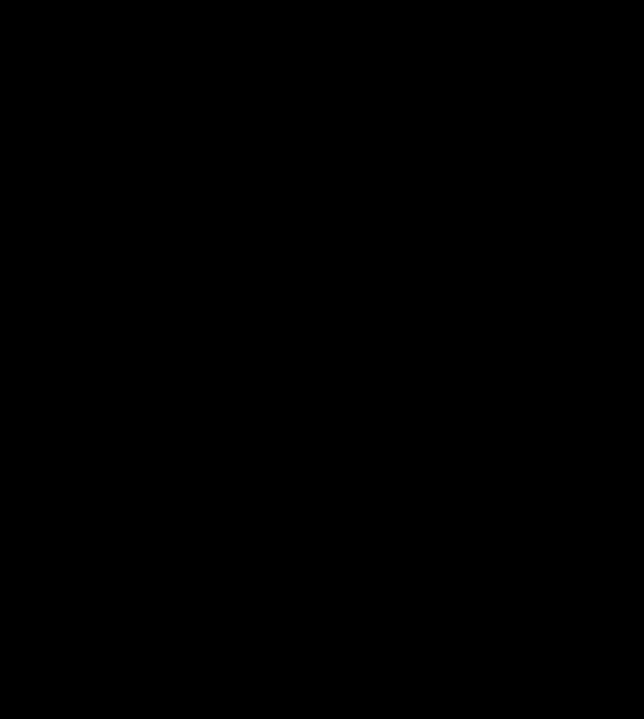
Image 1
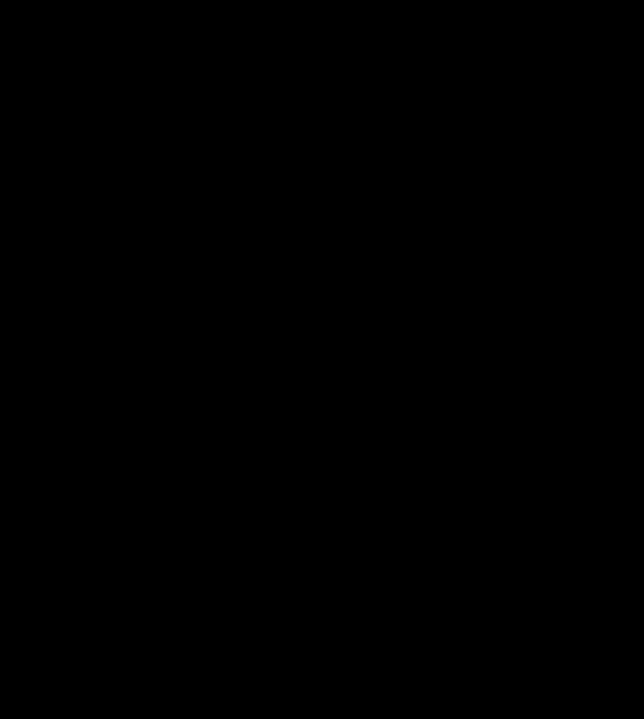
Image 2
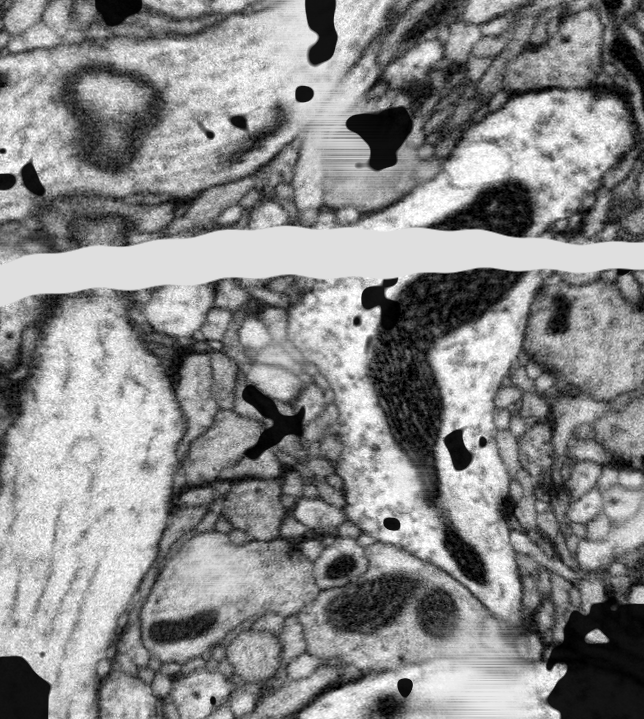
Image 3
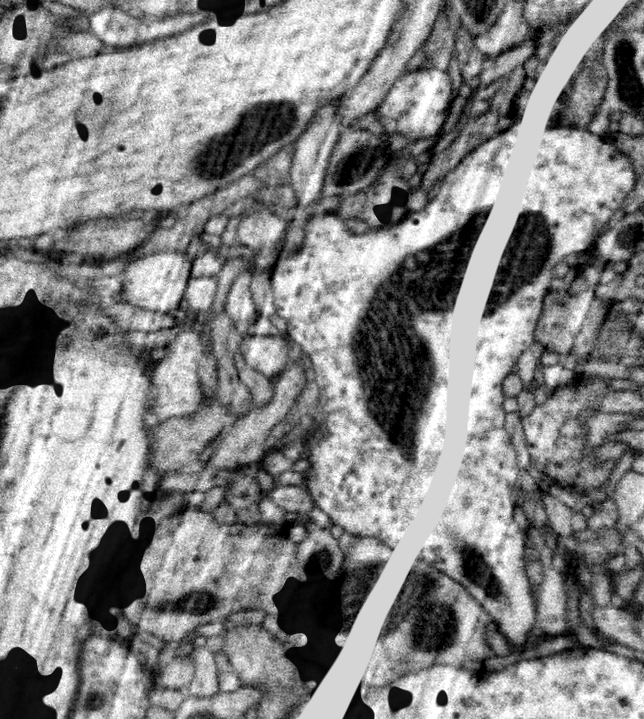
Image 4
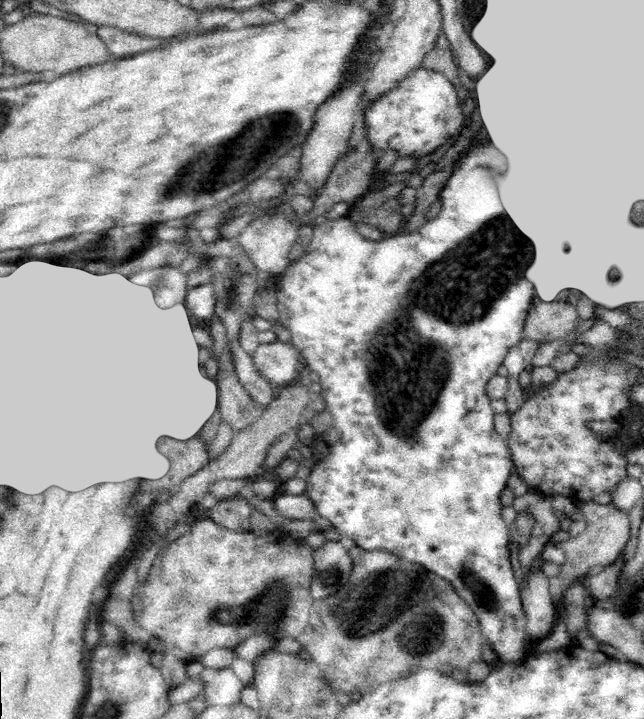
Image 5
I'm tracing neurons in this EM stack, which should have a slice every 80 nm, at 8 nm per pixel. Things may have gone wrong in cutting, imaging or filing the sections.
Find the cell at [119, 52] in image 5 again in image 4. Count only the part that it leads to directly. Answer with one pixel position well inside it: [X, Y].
[117, 30]

